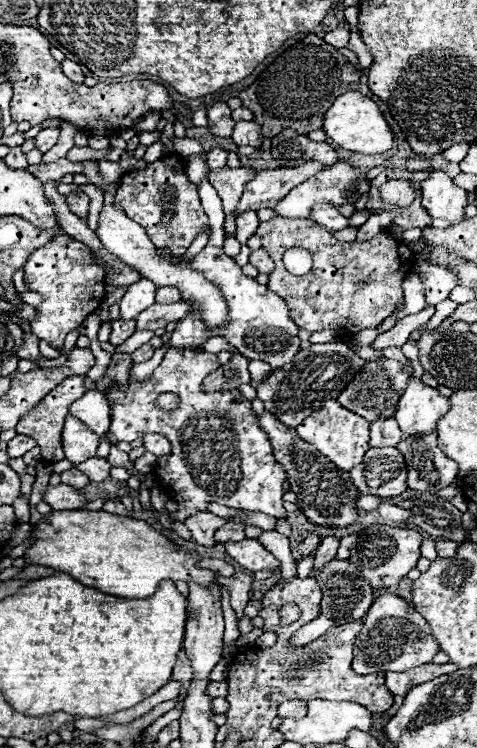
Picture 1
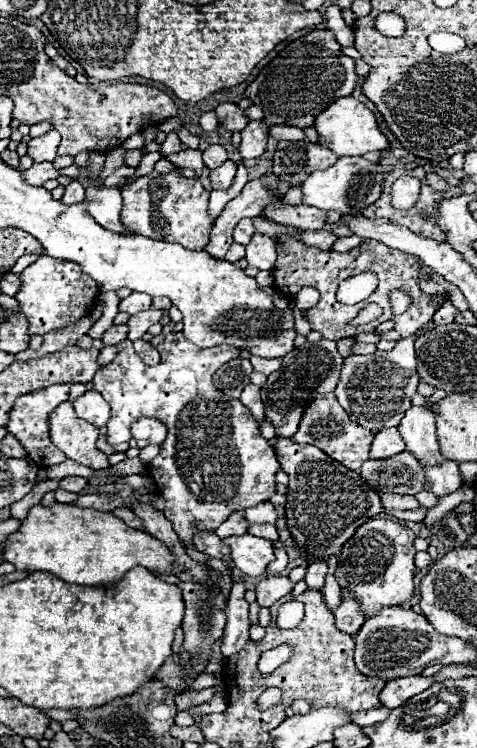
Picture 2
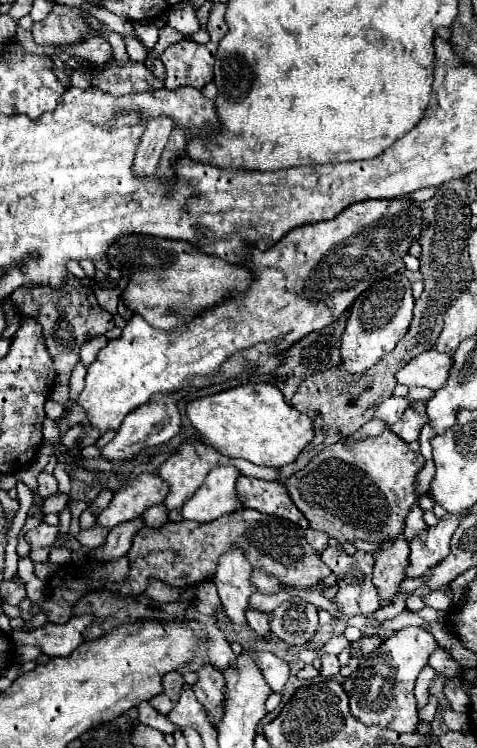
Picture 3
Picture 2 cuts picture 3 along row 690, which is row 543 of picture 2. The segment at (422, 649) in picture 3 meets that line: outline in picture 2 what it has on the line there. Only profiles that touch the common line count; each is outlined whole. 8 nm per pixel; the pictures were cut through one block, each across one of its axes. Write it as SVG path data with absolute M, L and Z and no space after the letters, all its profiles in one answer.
M372 518L362 524L356 534L344 544L338 556L336 580L342 590L350 590L358 598L358 606L366 618L374 618L384 606L404 606L414 594L414 538L416 534L392 520Z

